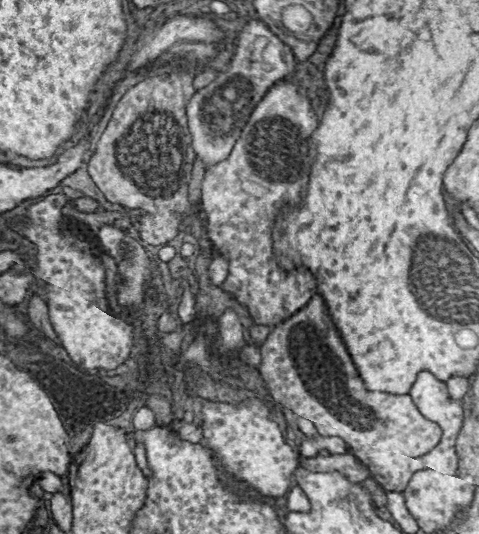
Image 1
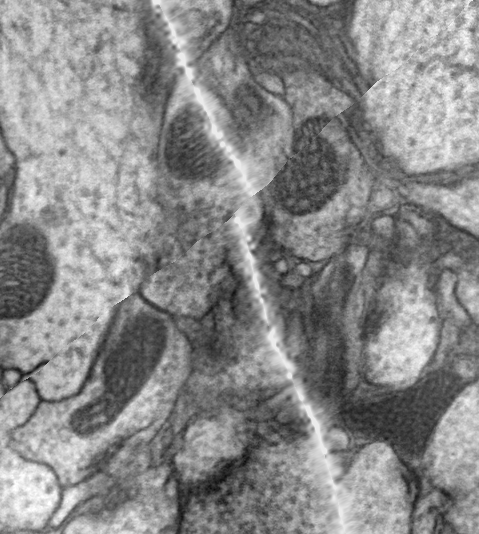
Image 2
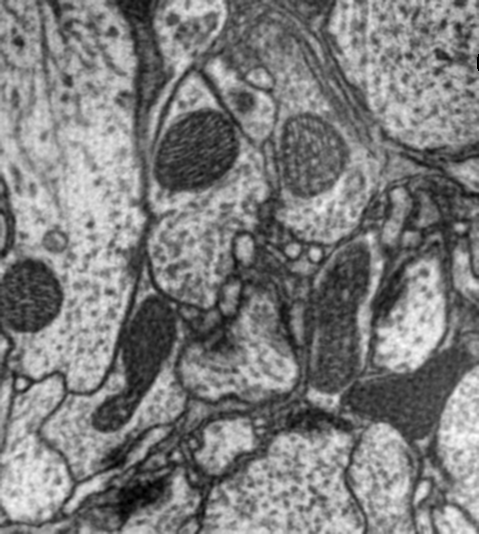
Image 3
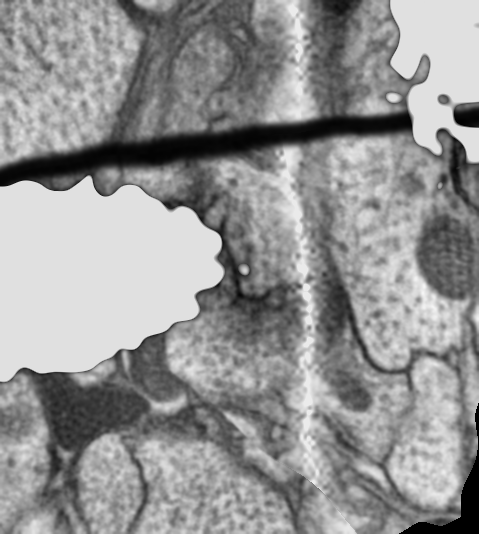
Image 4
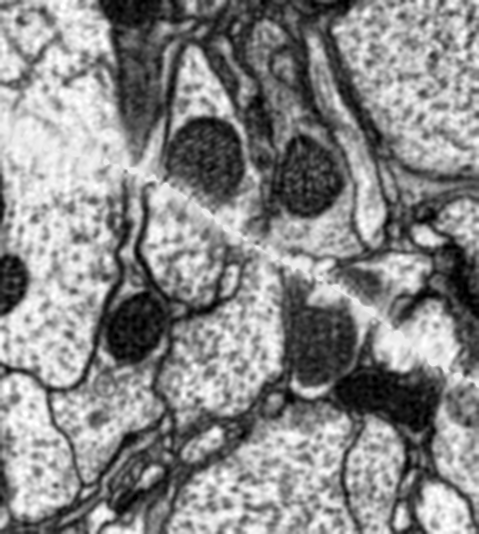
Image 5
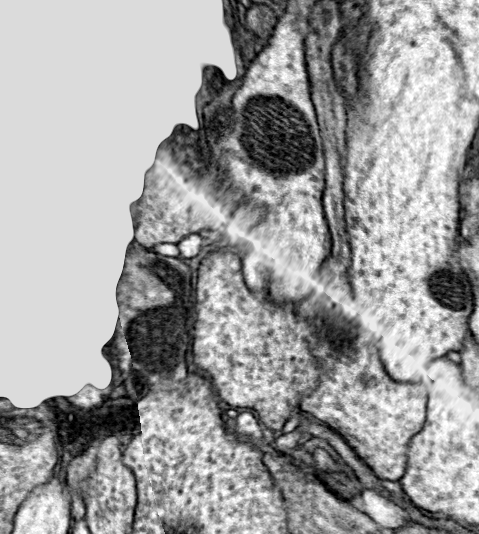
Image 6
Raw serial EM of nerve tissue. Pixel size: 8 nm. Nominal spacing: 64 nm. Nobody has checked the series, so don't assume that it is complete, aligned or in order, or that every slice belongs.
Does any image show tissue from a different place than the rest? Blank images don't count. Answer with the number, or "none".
none

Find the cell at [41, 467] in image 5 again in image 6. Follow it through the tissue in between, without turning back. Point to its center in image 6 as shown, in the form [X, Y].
[452, 471]

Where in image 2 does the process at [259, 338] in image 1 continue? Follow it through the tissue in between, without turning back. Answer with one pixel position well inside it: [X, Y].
[186, 325]

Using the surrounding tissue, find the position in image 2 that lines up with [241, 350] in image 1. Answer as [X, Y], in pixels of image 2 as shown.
[212, 352]

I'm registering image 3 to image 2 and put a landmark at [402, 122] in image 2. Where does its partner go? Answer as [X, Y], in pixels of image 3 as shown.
[401, 106]

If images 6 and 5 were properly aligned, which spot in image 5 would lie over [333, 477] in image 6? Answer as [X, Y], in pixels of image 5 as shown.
[126, 491]

